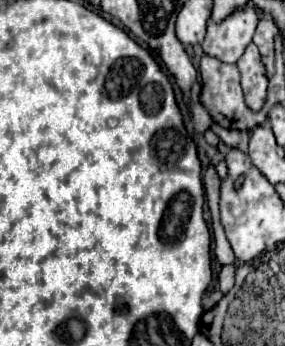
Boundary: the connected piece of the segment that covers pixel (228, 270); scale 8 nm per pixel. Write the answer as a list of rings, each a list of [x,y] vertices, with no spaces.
[[[224,265],[218,275],[218,281],[220,281],[220,291],[228,293],[230,287],[234,285],[234,265]]]

